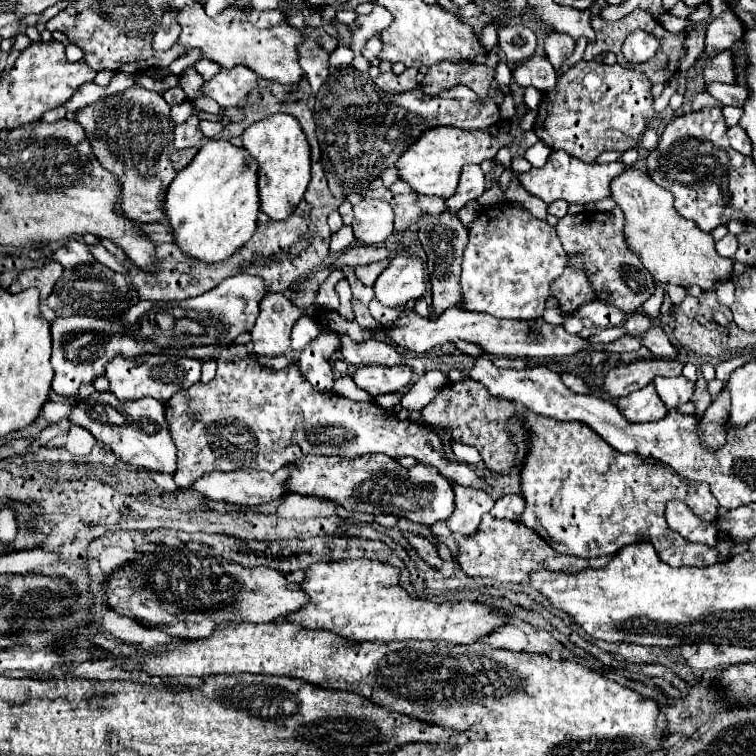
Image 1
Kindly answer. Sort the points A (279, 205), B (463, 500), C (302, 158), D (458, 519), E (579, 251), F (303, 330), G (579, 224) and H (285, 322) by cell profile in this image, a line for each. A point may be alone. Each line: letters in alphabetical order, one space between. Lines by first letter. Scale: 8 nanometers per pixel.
A C
B D
E G
F
H

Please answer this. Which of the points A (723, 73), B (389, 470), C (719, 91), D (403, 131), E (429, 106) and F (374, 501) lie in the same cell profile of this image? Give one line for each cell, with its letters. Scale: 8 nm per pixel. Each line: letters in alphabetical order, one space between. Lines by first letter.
A
B F
C
D E

